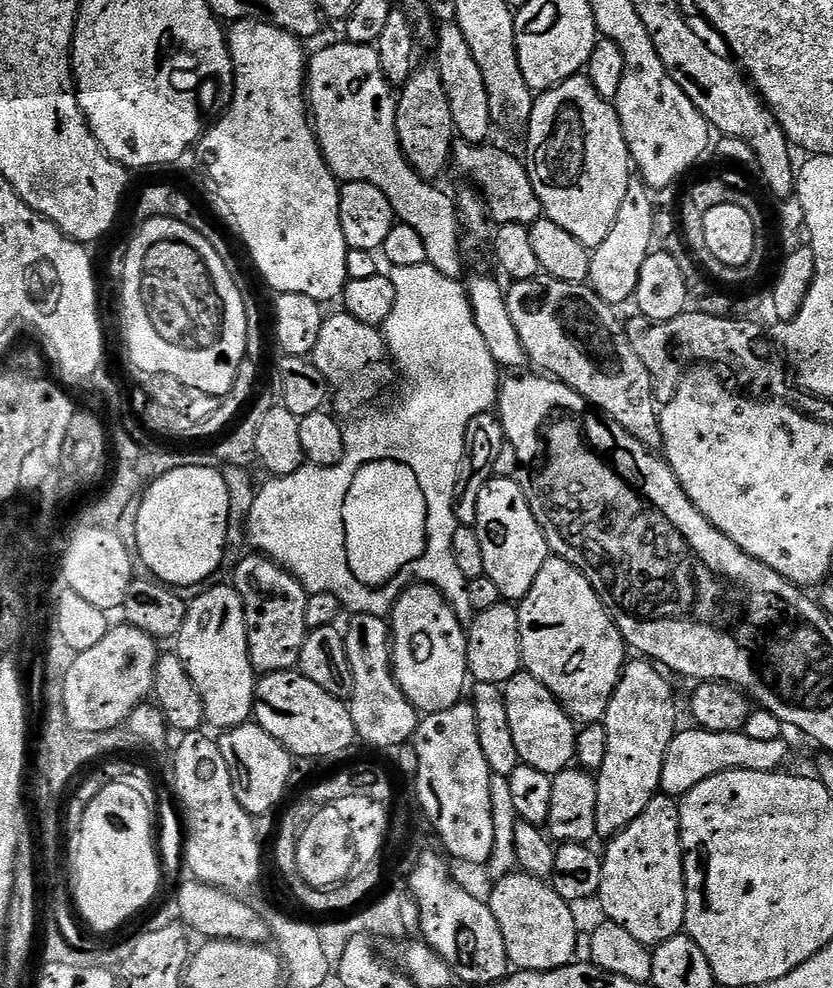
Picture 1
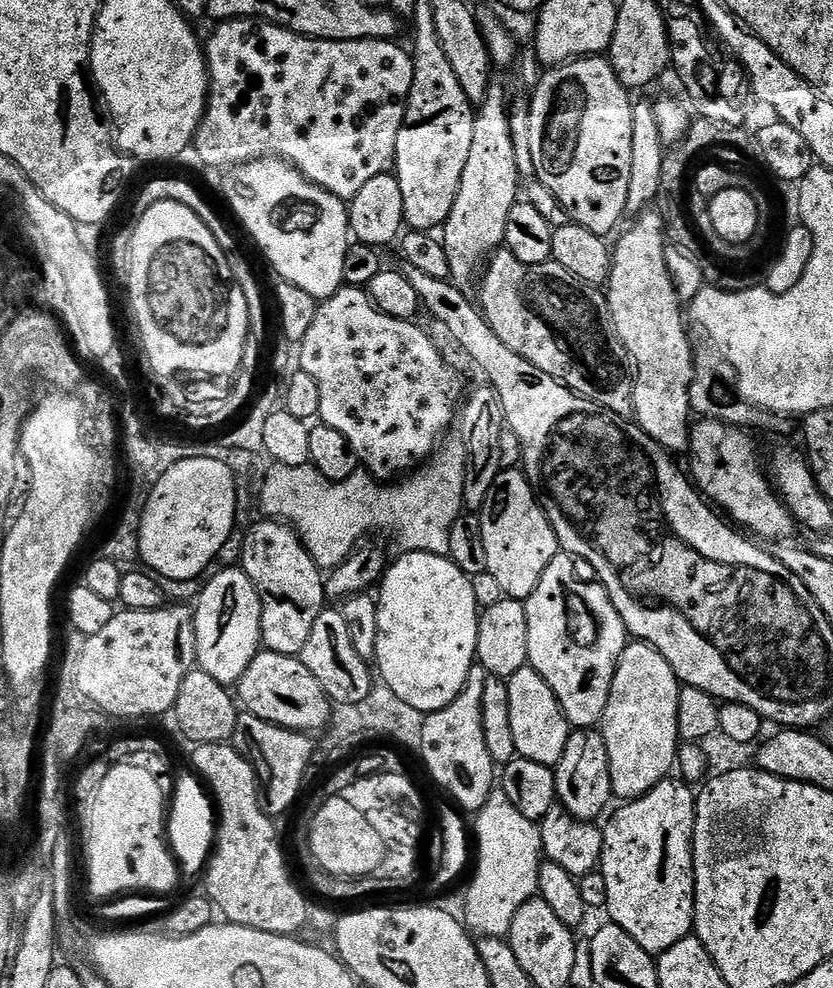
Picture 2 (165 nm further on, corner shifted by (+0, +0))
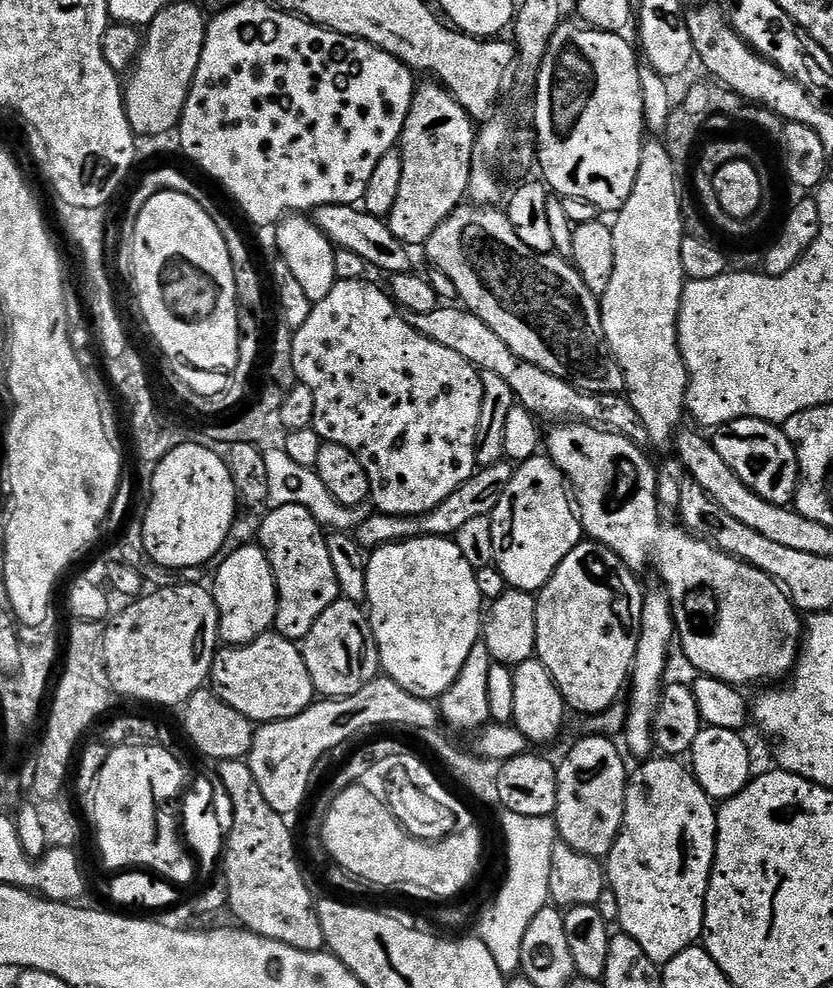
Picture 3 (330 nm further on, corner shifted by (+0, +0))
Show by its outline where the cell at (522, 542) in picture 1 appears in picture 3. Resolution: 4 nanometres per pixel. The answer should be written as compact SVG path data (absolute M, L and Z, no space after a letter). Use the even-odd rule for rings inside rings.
M537 454L513 471L510 482L491 514L494 534L494 566L506 578L509 589L539 593L554 570L585 539L570 489L558 466L547 455Z

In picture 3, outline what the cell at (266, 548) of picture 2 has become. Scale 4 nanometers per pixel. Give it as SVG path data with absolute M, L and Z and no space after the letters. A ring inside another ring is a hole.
M277 504L272 512L263 513L258 543L274 570L278 590L278 614L274 630L288 640L302 642L310 634L310 626L322 618L322 610L341 599L338 574L334 572L327 549L325 529L306 510L297 504Z

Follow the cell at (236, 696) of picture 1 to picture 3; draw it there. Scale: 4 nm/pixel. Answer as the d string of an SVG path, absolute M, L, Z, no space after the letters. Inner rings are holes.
M248 543L231 554L214 573L216 588L211 589L220 615L220 638L225 645L239 646L254 642L276 623L278 590L274 570L259 543Z

